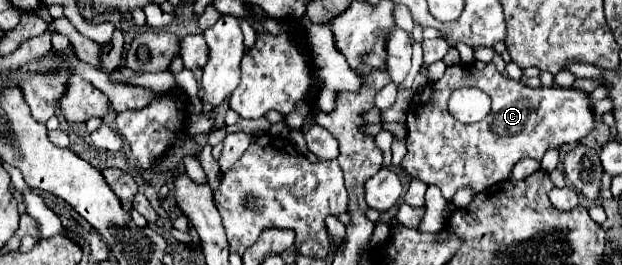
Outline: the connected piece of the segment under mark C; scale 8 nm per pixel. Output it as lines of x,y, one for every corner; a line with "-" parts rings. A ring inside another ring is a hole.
487,63
483,71
471,65
451,65
447,67
445,75
437,81
429,81
421,93
411,99
407,111
407,155
401,161
401,167
407,171
411,179
417,179
425,185
437,185
447,201
453,199
455,191
461,185
473,187
477,193
489,189
491,185
505,181
519,159
531,157
541,161
543,153
549,147
561,147
565,143
579,143
579,139
587,137
593,131
593,113
589,109
589,95
577,89
563,89
563,87
537,87
531,89
521,81
513,81
501,75
493,63
-
457,87
477,87
491,97
491,117
483,119
475,125
463,125
455,121
447,111
447,99

